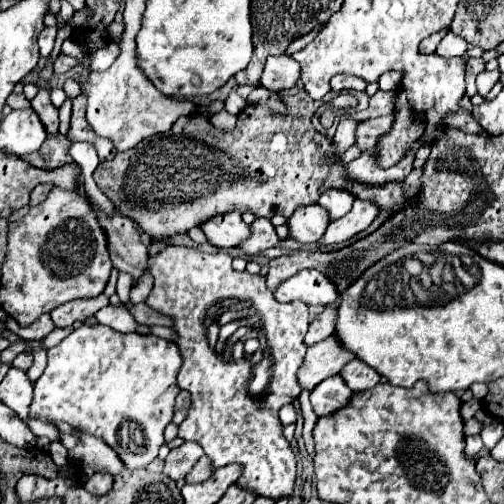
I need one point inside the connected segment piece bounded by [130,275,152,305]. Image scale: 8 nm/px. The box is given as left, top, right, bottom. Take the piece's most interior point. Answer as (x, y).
(140, 292)

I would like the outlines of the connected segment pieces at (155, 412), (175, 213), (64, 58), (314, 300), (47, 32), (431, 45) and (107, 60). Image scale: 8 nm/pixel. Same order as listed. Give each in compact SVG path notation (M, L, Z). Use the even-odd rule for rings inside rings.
M94 325L74 329L60 345L48 351L48 367L34 383L34 401L30 417L48 421L64 421L86 433L104 439L124 463L124 469L144 469L158 457L158 449L164 443L164 427L172 421L174 399L180 393L176 385L182 357L172 341L156 335L118 333L106 325Z
M300 91L294 97L280 95L286 105L286 113L282 115L274 113L264 105L246 105L238 115L238 123L234 131L216 129L210 125L208 119L200 115L180 117L168 133L154 135L152 139L140 143L136 149L116 153L112 161L100 163L98 169L94 171L94 181L104 191L104 195L114 203L118 213L128 215L152 239L168 239L178 233L186 233L188 229L198 227L206 219L228 211L240 211L240 213L250 211L256 217L266 217L266 219L272 219L274 215L290 217L296 207L316 203L318 197L324 193L324 189L344 189L350 191L356 199L374 201L380 213L384 211L398 213L404 207L412 205L414 199L408 201L404 197L404 183L400 181L392 181L384 185L368 185L368 183L352 181L346 175L344 163L340 161L340 157L336 157L334 141L314 129L312 117L323 104L338 95L339 92L335 92L334 95L331 91L319 101L310 99L306 91Z
M60 55L54 63L54 73L66 73L70 71L72 67L76 67L80 61L76 57L68 57L68 55Z
M304 269L294 277L282 281L274 291L276 301L288 303L294 299L304 301L306 305L330 305L338 299L336 285L316 269Z
M46 27L40 37L38 37L38 45L40 45L40 55L48 57L52 47L54 47L54 39L56 39L56 27Z
M444 29L444 31L440 31L440 33L434 33L434 35L430 35L430 37L426 37L422 43L420 43L420 53L434 53L434 49L436 49L436 45L440 43L440 39L444 37L448 33L448 29Z
M110 41L106 47L97 49L89 55L90 66L94 71L105 71L115 61L120 53L117 43Z

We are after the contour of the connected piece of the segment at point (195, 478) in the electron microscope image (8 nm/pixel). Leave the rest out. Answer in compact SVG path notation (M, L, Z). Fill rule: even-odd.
M202 455L196 465L190 469L190 473L186 475L186 483L202 483L206 479L210 479L214 473L214 469L210 469L210 461L206 455Z

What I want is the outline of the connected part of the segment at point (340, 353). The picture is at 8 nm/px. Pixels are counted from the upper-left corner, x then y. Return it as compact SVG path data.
M334 335L312 345L306 353L302 367L298 369L298 383L302 389L312 391L320 381L338 375L340 369L354 359L354 353L348 353Z

